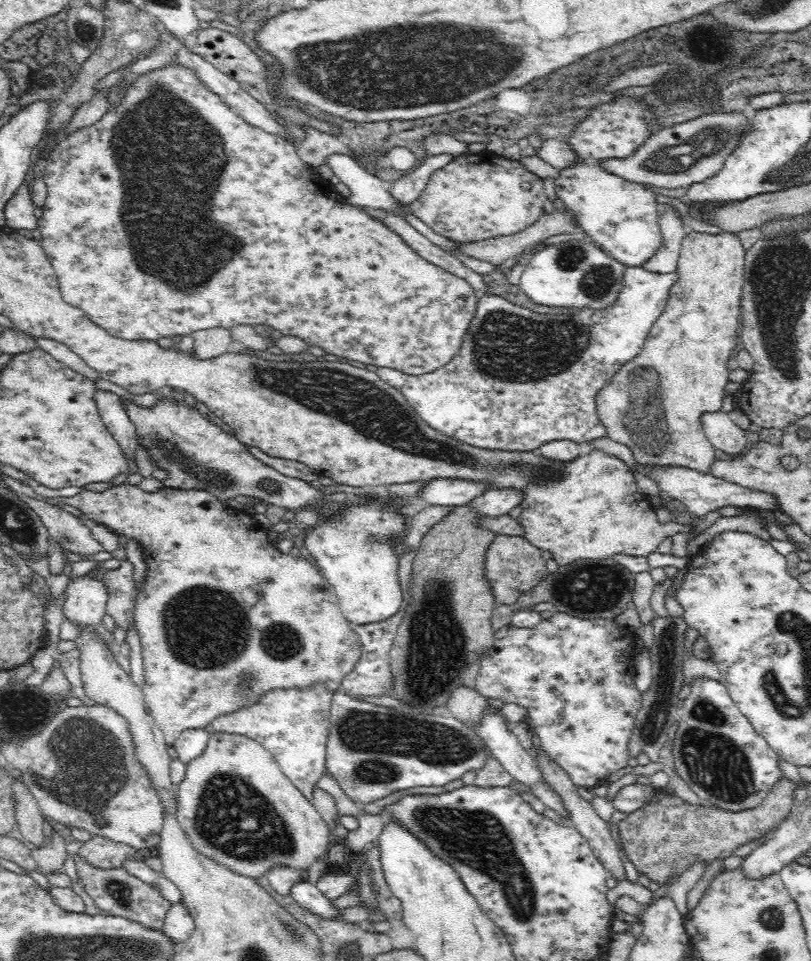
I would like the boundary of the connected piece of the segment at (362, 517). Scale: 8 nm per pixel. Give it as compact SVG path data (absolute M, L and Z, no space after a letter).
M364 499L347 503L346 510L333 521L324 521L311 528L304 537L304 544L312 554L318 573L328 581L332 596L336 597L342 615L352 624L366 624L386 620L397 613L403 602L403 592L399 584L399 558L394 549L388 545L386 538L393 536L406 536L404 517L396 511L381 508L376 502L366 502Z

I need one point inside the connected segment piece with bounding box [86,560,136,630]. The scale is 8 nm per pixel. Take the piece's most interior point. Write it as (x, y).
(120, 585)

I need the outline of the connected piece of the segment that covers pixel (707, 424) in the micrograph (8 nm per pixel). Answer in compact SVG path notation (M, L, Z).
M722 410L705 412L700 417L700 422L708 442L714 449L723 450L729 455L738 455L747 450L750 439L747 432Z

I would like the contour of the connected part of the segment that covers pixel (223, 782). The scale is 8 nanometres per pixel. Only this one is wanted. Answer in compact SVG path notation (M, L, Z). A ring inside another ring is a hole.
M207 731L206 735L208 740L202 752L183 762L186 778L173 784L176 795L174 819L180 823L178 827L184 831L188 843L206 859L255 879L262 878L270 868L303 870L322 860L332 838L330 826L311 801L284 775L272 753L255 740L233 732Z

